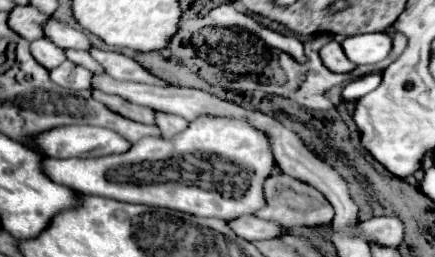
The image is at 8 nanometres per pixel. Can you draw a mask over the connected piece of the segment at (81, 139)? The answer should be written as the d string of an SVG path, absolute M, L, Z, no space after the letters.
M62 126L50 132L42 132L36 136L38 148L42 148L50 158L94 158L94 156L110 156L122 154L130 150L130 142L122 138L118 132L98 126Z

